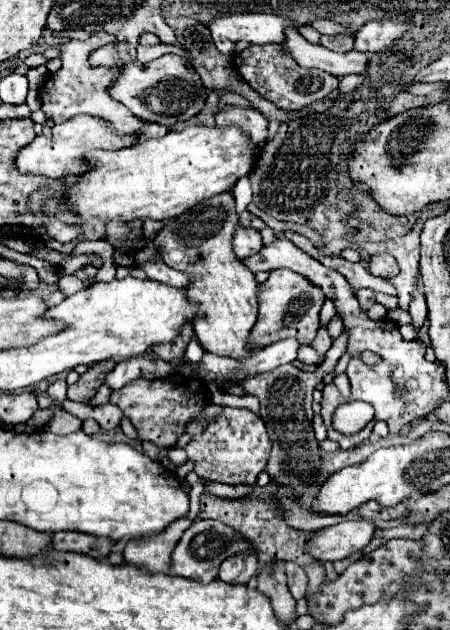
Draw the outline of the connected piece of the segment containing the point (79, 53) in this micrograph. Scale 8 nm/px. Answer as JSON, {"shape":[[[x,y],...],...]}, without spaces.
{"shape":[[[94,32],[88,40],[80,42],[80,40],[68,40],[66,44],[62,44],[62,68],[52,74],[44,86],[40,88],[40,100],[42,100],[42,112],[46,114],[48,120],[52,120],[54,124],[60,124],[76,114],[88,114],[88,116],[94,116],[94,118],[100,118],[100,120],[106,120],[114,132],[118,136],[136,136],[138,140],[142,138],[142,128],[144,128],[144,122],[134,116],[124,104],[120,104],[118,100],[114,100],[108,90],[110,86],[116,82],[116,78],[120,76],[122,72],[122,66],[124,62],[118,62],[116,66],[112,68],[104,68],[104,66],[98,66],[98,68],[92,68],[88,64],[88,54],[100,46],[106,46],[106,44],[116,44],[116,36],[112,34],[106,34],[106,32]]]}

